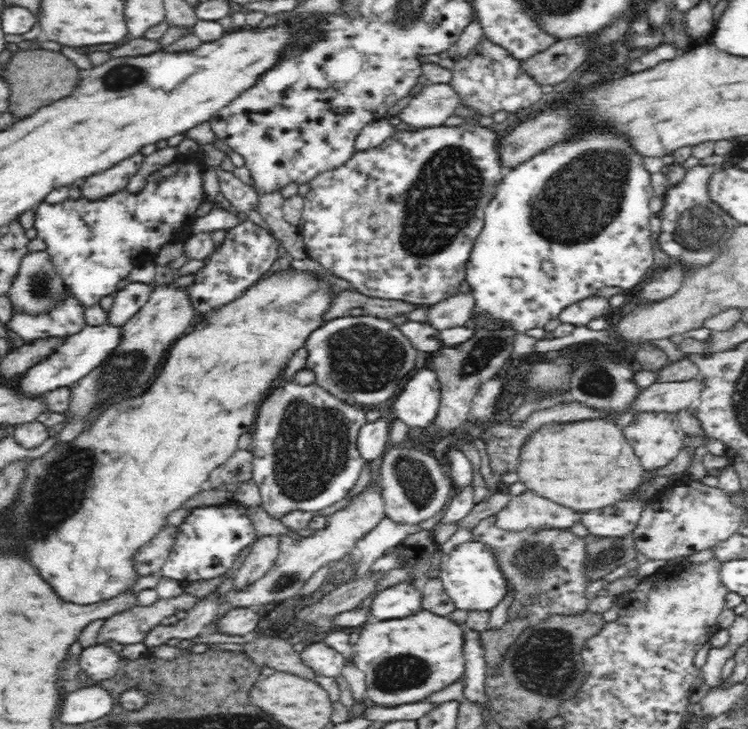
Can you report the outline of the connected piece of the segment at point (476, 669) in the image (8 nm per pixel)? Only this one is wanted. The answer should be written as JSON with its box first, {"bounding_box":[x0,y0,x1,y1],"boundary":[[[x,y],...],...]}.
{"bounding_box":[458,622,488,704],"boundary":[[[466,622],[458,624],[461,628],[464,642],[462,652],[465,660],[465,674],[463,676],[463,689],[461,692],[464,697],[478,700],[484,704],[485,682],[488,671],[486,662],[486,651],[480,635],[474,632]]]}

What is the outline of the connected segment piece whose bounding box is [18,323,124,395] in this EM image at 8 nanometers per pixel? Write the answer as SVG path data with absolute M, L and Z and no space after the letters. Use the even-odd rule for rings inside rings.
M110 323L101 326L86 326L80 332L66 337L64 344L58 346L56 352L47 360L28 369L18 384L18 388L25 392L44 395L62 386L73 386L84 376L88 376L90 371L96 368L103 369L103 363L114 356L118 346L122 346L122 340L124 340L123 326Z

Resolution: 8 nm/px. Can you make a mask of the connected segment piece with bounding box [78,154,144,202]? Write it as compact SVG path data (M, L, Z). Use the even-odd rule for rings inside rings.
M132 156L128 160L122 160L122 164L116 164L114 168L94 174L85 179L81 187L78 187L79 194L82 195L85 202L97 202L101 198L118 194L118 192L127 192L126 186L130 184L132 176L140 170L140 165L144 156Z

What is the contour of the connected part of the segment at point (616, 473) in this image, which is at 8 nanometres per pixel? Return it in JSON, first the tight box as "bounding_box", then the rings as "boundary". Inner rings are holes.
{"bounding_box":[517,420,648,512],"boundary":[[[604,420],[576,422],[566,426],[546,426],[522,448],[524,452],[520,454],[520,468],[517,473],[526,487],[538,492],[540,496],[546,496],[562,506],[580,512],[614,506],[622,500],[627,500],[642,484],[644,474],[648,471],[642,465],[640,458],[634,454],[634,447],[624,438],[622,430],[612,422],[604,422]]]}

